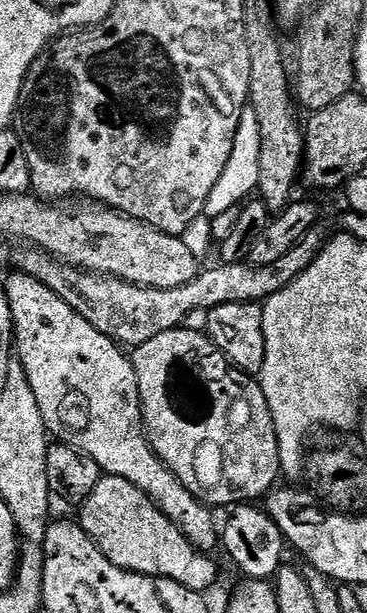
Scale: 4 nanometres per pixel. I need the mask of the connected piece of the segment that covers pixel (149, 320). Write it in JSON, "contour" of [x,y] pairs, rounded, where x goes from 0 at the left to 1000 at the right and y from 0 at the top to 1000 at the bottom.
{"contour":[[[864,370],[845,374],[837,385],[820,388],[752,429],[591,429],[583,439],[550,437],[537,452],[520,455],[520,462],[499,462],[499,468],[485,471],[395,471],[387,465],[360,465],[322,452],[237,445],[226,439],[207,439],[202,432],[172,431],[136,413],[120,413],[98,403],[60,405],[60,413],[46,419],[44,437],[106,455],[106,462],[139,468],[139,475],[150,475],[150,481],[161,481],[161,488],[172,488],[183,501],[226,514],[226,520],[237,520],[237,527],[248,527],[259,540],[300,550],[332,566],[371,566],[401,560],[401,553],[422,553],[422,546],[444,546],[444,540],[501,532],[512,525],[504,522],[545,504],[567,507],[608,494],[719,494],[738,481],[801,458],[872,413],[891,387],[869,375]]]}

